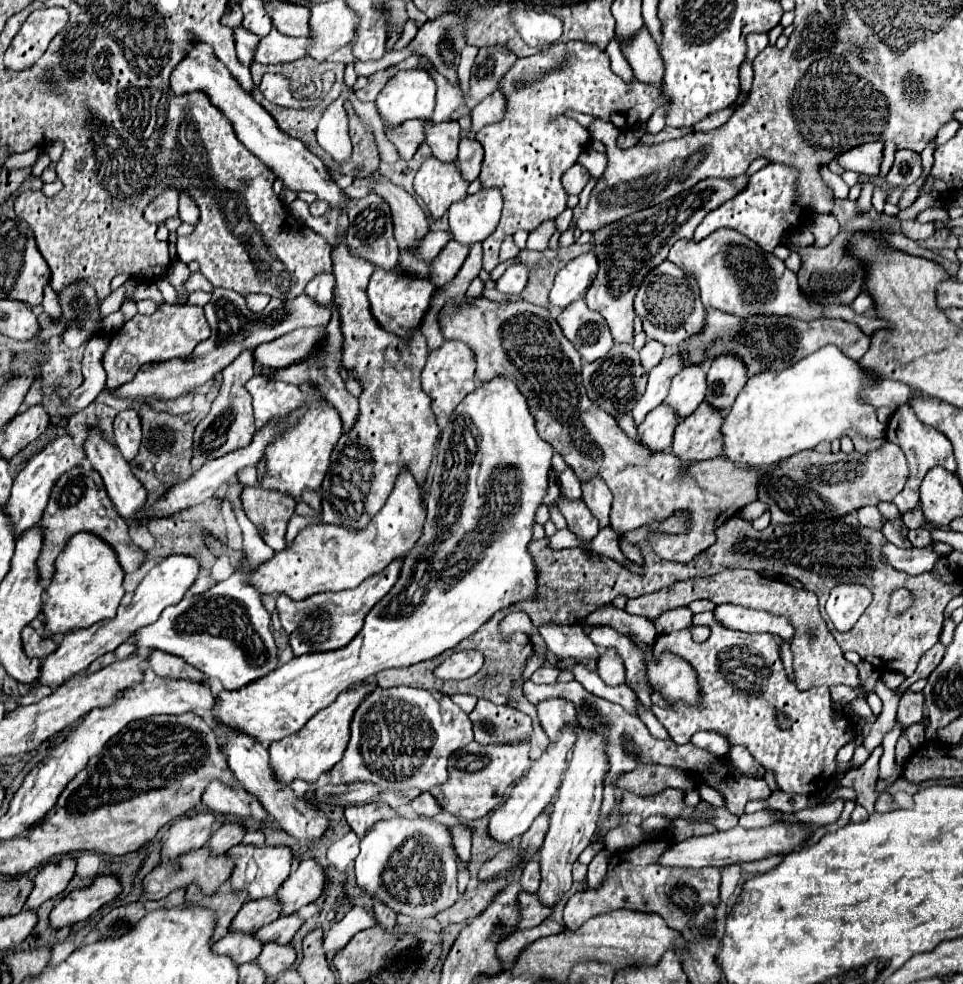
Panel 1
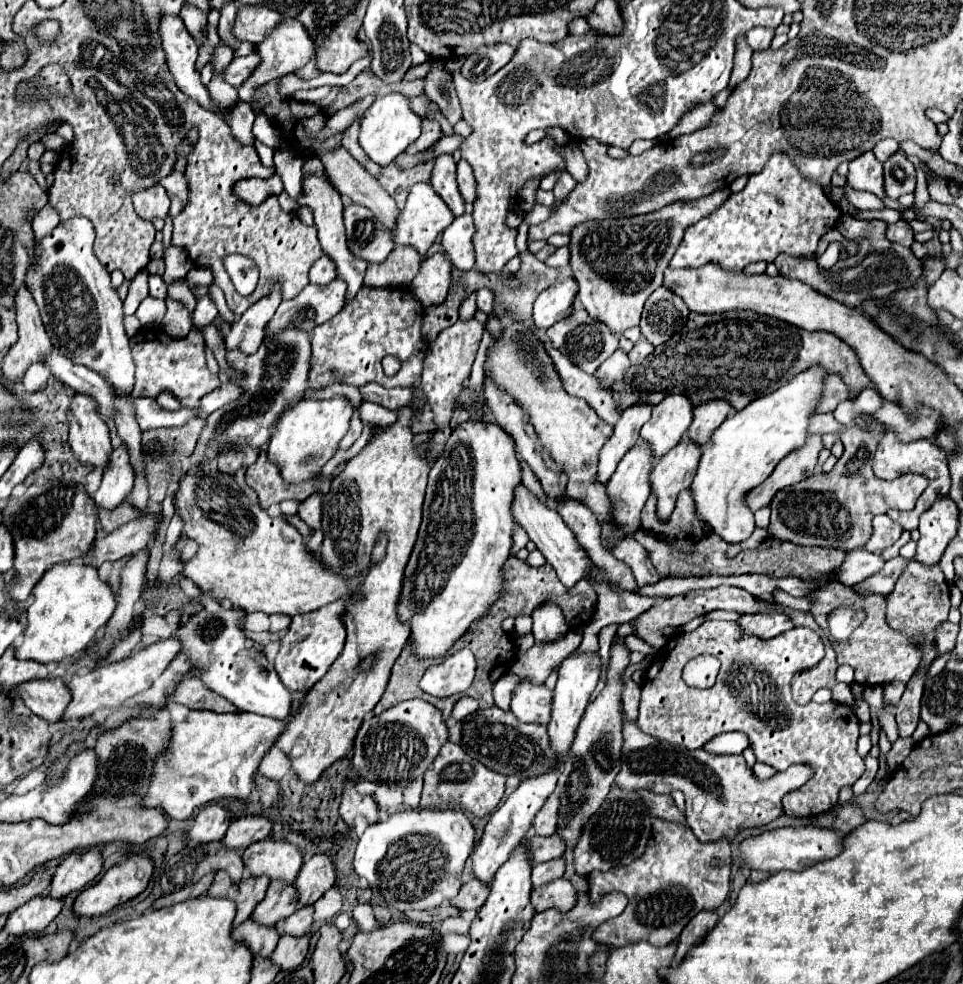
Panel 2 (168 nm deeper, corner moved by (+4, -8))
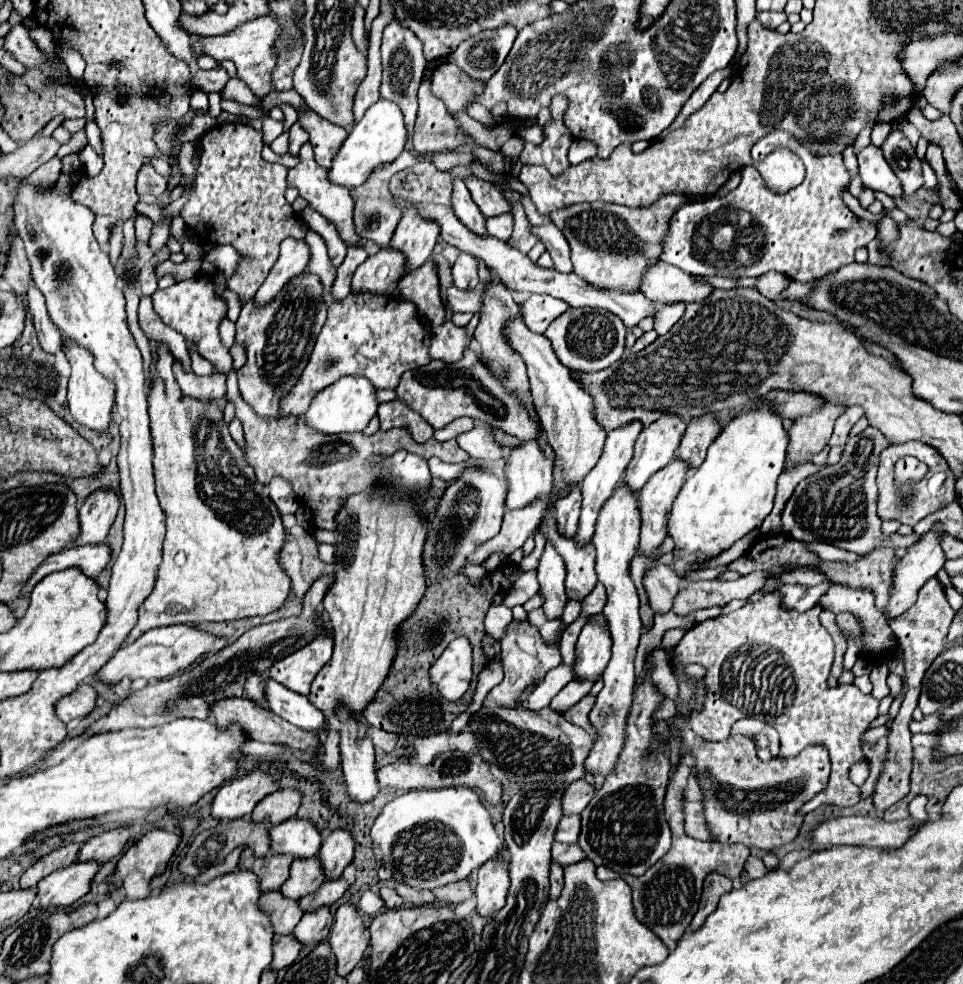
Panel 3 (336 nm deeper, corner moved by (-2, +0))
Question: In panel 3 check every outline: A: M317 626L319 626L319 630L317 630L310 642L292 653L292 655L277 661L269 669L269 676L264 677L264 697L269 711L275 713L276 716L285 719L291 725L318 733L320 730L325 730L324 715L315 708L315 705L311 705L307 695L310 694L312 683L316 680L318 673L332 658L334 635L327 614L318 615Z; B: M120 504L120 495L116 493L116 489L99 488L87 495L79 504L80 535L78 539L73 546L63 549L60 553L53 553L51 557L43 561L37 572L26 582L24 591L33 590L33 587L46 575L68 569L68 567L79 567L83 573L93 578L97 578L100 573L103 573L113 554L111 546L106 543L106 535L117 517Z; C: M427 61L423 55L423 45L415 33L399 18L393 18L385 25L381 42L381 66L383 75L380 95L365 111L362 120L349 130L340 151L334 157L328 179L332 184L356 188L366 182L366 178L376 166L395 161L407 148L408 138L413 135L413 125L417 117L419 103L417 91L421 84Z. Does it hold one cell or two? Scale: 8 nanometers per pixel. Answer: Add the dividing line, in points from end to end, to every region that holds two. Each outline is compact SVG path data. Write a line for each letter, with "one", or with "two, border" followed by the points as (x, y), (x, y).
A: two, border (269, 676), (271, 675), (280, 683), (306, 696)
B: two, border (105, 540), (89, 543), (73, 546)
C: two, border (381, 98), (393, 100), (399, 106), (410, 136)

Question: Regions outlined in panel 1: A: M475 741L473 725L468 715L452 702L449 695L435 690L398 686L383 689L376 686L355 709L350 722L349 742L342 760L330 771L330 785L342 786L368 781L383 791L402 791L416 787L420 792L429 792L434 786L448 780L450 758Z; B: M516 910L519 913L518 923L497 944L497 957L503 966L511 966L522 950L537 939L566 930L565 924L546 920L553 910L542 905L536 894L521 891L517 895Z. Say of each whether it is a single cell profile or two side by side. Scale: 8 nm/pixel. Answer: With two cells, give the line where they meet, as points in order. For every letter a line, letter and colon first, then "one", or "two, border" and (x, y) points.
A: one
B: two, border (545, 920), (529, 928), (512, 931)

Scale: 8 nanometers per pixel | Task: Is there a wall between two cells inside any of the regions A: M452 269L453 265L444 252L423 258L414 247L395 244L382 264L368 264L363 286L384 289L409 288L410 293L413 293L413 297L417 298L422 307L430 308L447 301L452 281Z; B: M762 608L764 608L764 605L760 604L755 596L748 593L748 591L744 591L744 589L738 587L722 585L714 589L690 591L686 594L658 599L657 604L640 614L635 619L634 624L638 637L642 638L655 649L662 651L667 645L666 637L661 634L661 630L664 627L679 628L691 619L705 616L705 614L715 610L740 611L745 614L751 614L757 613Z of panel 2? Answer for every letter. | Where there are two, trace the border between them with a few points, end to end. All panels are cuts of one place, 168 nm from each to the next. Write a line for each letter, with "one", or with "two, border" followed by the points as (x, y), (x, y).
A: two, border (425, 258), (409, 282), (409, 287)
B: one

